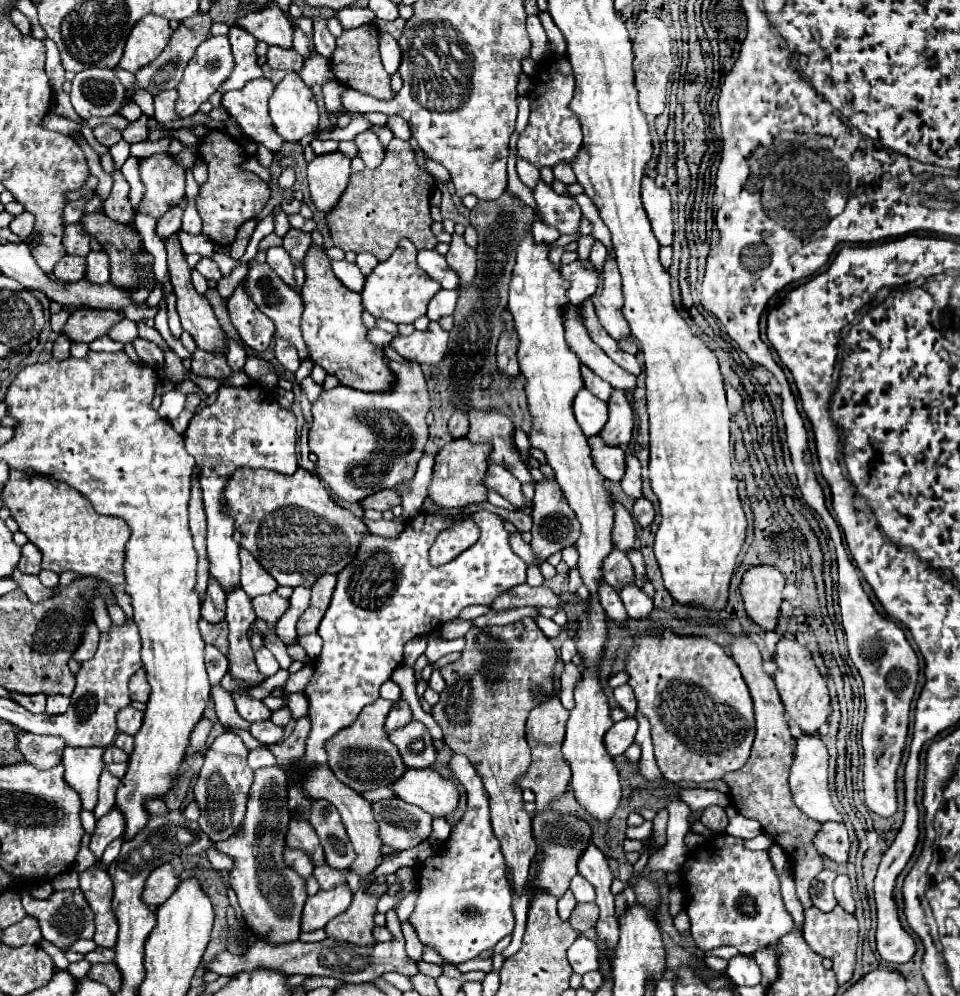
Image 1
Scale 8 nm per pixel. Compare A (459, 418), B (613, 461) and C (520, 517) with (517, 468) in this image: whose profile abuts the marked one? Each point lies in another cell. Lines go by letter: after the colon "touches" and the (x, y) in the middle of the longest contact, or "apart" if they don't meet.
A: touches (468, 423)
B: apart
C: apart

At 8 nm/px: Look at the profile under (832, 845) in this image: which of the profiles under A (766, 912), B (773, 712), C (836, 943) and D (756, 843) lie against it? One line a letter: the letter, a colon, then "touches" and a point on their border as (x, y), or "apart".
A: apart
B: touches (814, 841)
C: apart
D: apart

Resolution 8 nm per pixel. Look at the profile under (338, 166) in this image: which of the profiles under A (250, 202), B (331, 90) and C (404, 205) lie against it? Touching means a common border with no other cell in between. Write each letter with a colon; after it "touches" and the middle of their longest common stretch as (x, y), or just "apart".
A: apart
B: apart
C: touches (340, 193)

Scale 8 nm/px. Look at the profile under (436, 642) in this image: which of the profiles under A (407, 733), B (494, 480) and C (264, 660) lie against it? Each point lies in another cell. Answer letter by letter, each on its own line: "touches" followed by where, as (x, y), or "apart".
A: apart
B: apart
C: apart

